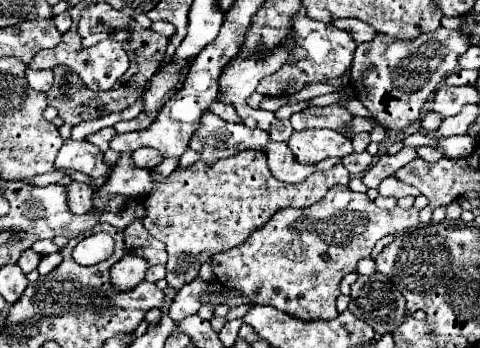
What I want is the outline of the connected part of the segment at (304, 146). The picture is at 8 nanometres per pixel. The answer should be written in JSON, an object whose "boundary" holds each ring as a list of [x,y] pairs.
{"boundary":[[[300,130],[292,132],[286,142],[300,164],[316,164],[328,156],[344,158],[352,154],[352,142],[334,134],[334,130]]]}

